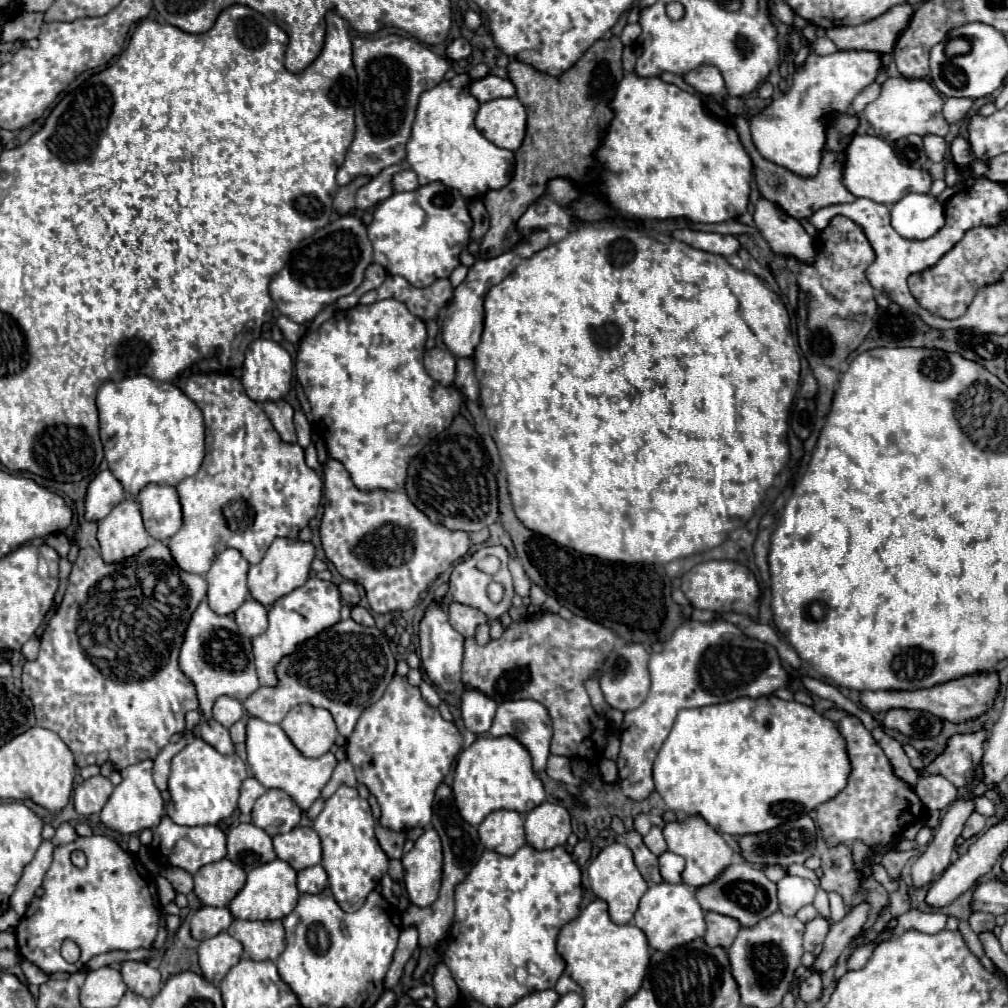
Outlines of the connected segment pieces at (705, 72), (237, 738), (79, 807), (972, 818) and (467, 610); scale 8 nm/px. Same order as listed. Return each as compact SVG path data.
M701 65L699 69L689 71L683 79L691 87L695 87L699 93L715 95L715 97L727 95L725 79L721 79L721 71L717 71L717 67L713 67L713 65Z
M247 717L239 719L239 721L229 729L229 731L231 731L231 739L233 739L235 743L245 741L245 725L247 725Z
M97 775L87 781L83 781L75 791L73 791L73 803L75 811L79 815L93 815L103 809L107 803L109 795L113 793L113 785L107 777Z
M973 811L973 815L969 815L965 829L963 829L963 839L969 839L973 835L979 835L985 829L985 817L977 811Z
M451 603L449 617L451 617L451 625L463 637L473 637L475 635L475 627L487 619L481 611L471 609L471 607L465 607L465 605L459 605L459 603Z

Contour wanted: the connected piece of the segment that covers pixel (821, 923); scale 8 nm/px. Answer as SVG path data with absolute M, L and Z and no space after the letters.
M815 917L813 921L809 921L805 925L805 935L803 935L803 949L805 951L813 951L817 945L821 945L825 941L825 935L831 929L831 921L825 917Z

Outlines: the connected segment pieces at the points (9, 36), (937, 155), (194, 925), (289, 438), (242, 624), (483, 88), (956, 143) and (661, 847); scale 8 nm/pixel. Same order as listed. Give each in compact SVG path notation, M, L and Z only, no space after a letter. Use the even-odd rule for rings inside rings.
M21 13L13 21L3 25L1 41L29 41L39 35L43 25L43 13Z
M925 135L923 143L925 143L925 153L927 153L927 157L931 161L943 161L945 151L947 151L947 143L945 143L943 137L939 137L939 135Z
M201 907L191 917L191 937L197 941L205 941L225 931L231 921L233 917L227 907Z
M279 399L279 401L269 401L263 405L263 411L269 415L273 427L277 429L277 433L281 435L281 439L285 443L295 443L295 423L293 423L293 407Z
M247 599L233 613L233 617L235 617L235 623L237 623L241 635L245 635L249 639L265 633L265 629L267 629L267 609L261 603L257 603L255 599Z
M489 75L481 81L473 81L471 83L471 95L479 101L491 101L491 99L499 99L499 97L515 97L515 87L509 79L501 79L495 75Z
M955 137L953 139L953 143L951 143L951 155L953 155L953 161L957 163L959 169L967 169L969 163L973 161L969 143L963 137Z
M651 827L651 831L647 835L643 835L643 843L655 853L661 855L665 853L665 839L663 839L663 831L659 827Z

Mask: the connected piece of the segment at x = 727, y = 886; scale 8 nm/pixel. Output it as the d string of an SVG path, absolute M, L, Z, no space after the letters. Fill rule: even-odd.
M739 863L739 865L729 865L717 881L713 881L707 887L701 887L695 891L701 907L705 911L721 913L727 917L733 917L739 921L741 927L753 927L753 923L759 923L761 919L767 919L773 915L773 911L779 909L777 903L777 885L765 877L761 869L749 867L751 863Z

